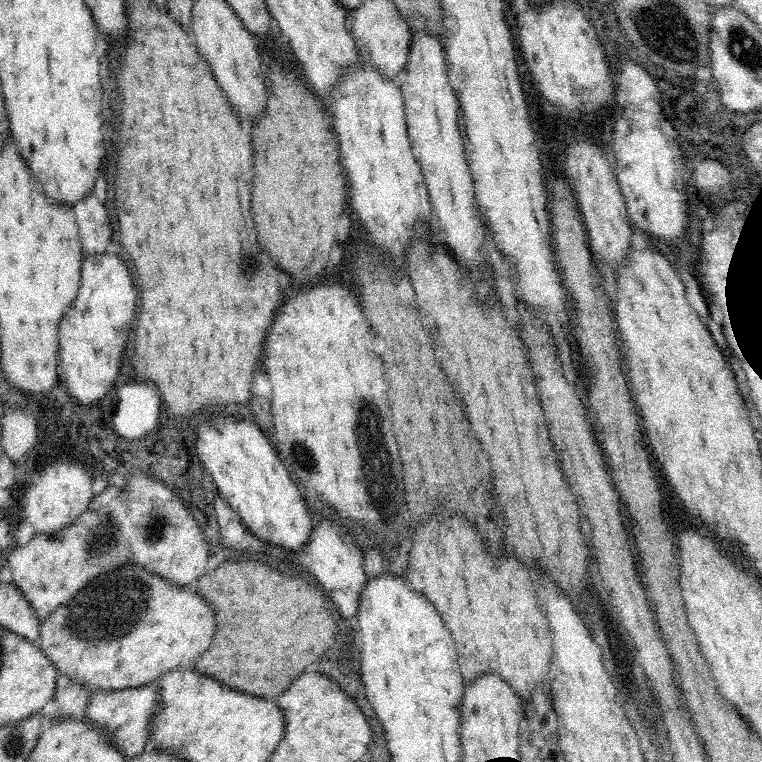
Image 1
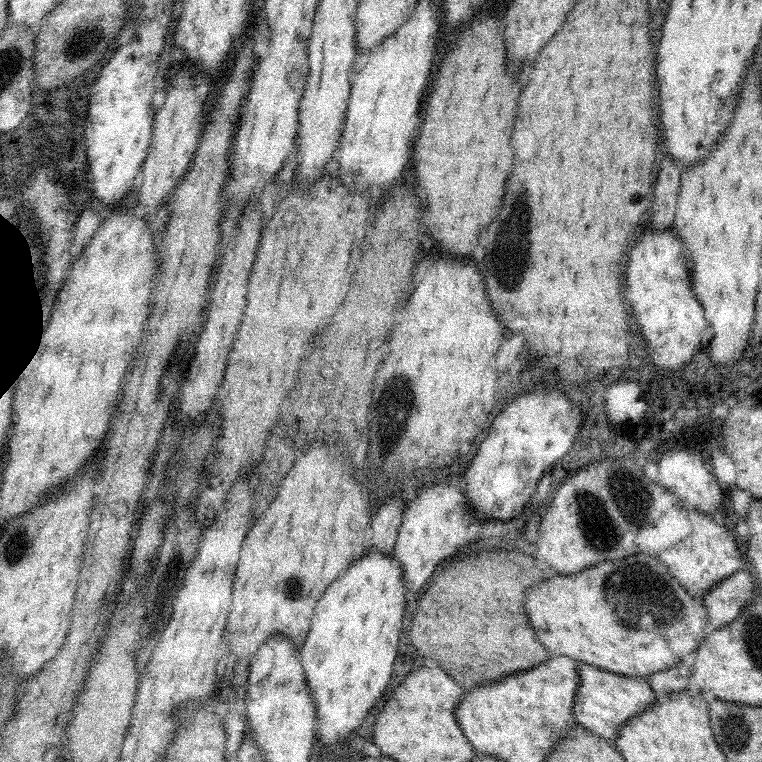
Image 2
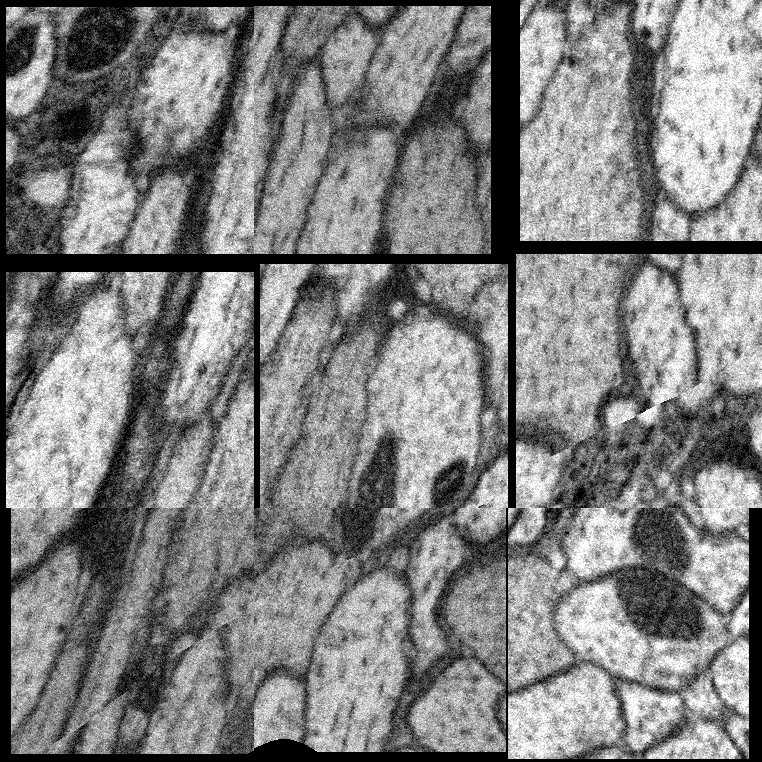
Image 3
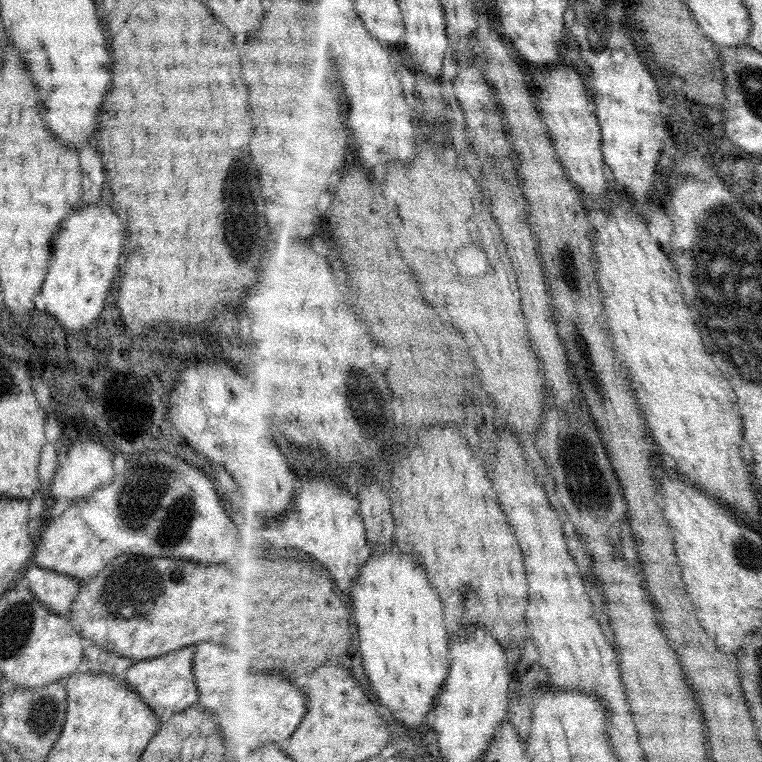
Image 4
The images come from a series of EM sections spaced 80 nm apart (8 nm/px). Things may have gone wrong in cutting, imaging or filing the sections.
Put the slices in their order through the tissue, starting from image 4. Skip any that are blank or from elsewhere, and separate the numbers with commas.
4, 2, 1, 3

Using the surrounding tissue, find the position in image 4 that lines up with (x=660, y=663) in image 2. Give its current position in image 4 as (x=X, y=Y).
(x=108, y=654)

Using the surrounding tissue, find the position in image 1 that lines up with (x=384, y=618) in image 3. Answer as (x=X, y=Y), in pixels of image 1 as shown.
(x=386, y=636)

